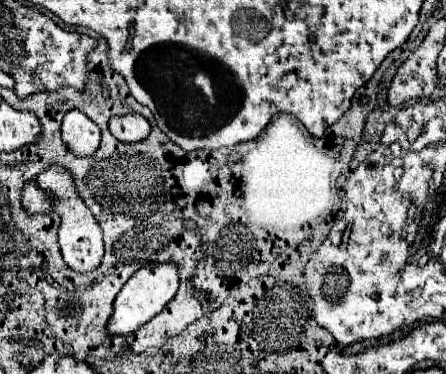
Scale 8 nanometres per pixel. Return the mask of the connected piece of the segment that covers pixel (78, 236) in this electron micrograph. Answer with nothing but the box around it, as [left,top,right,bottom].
[36,166,104,272]

